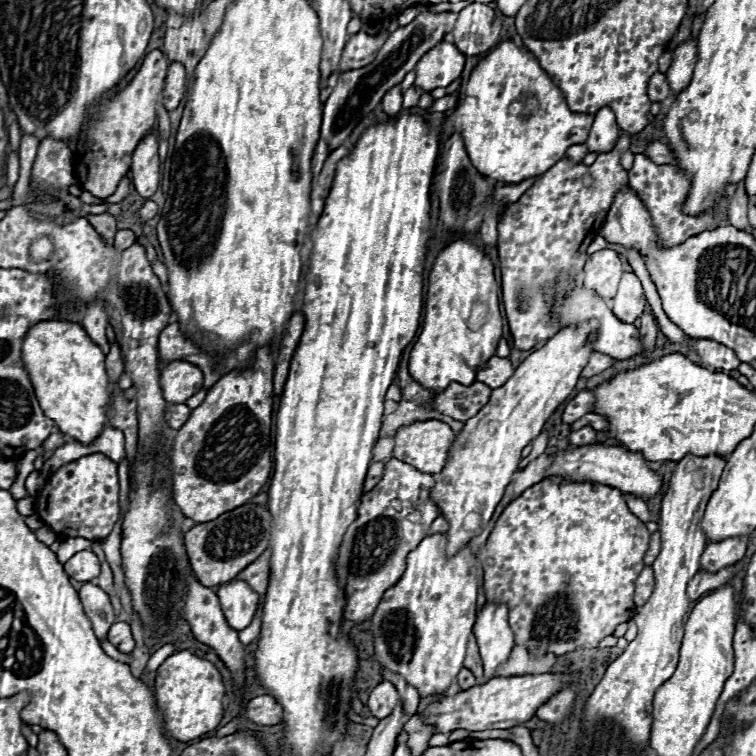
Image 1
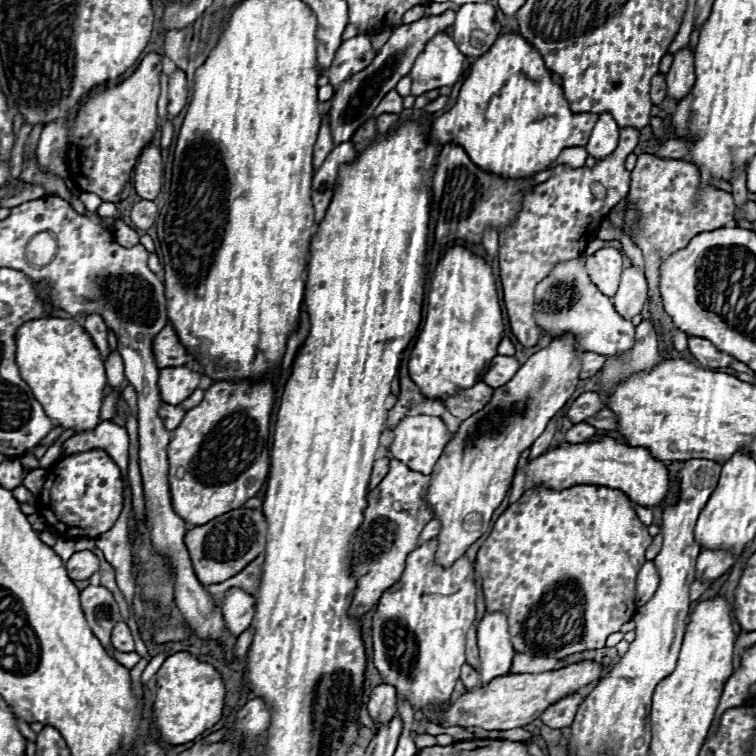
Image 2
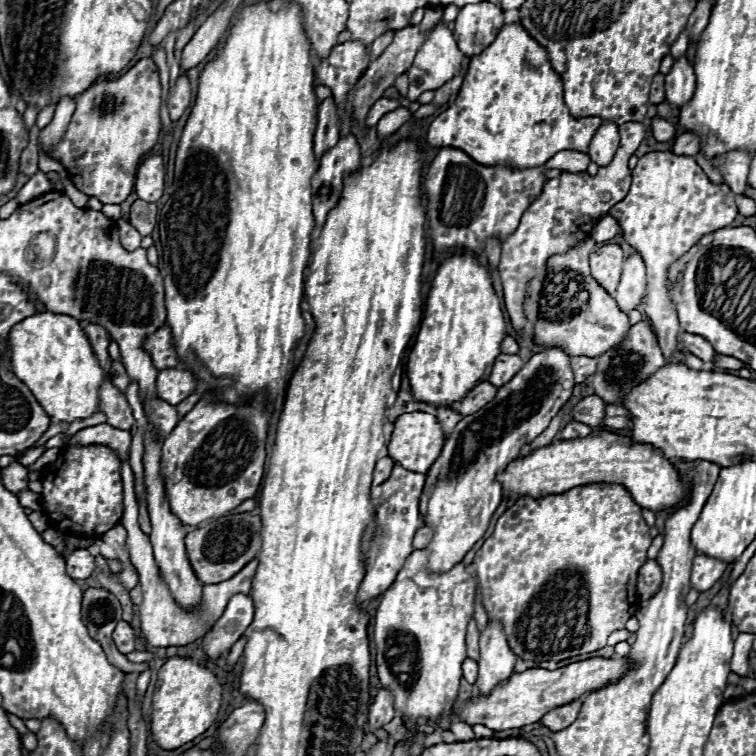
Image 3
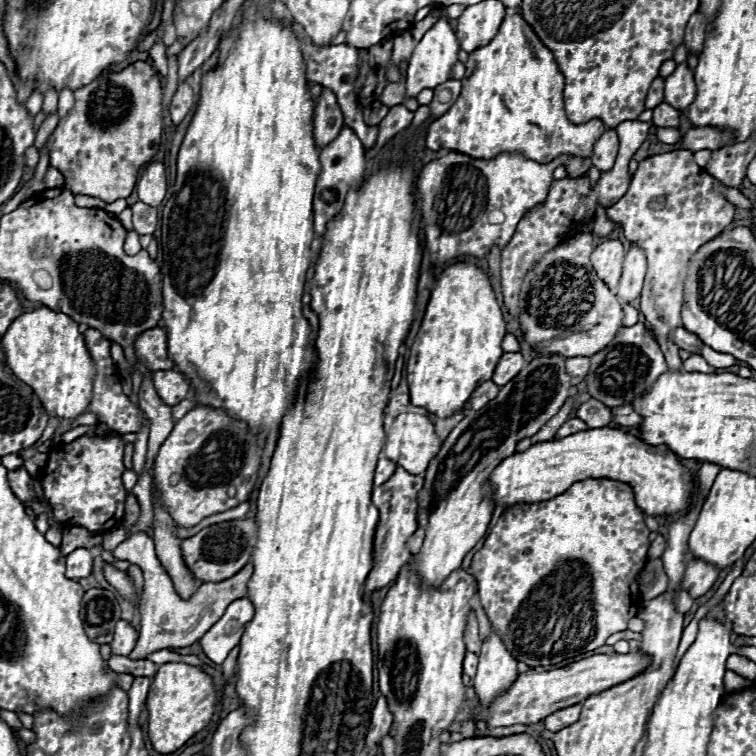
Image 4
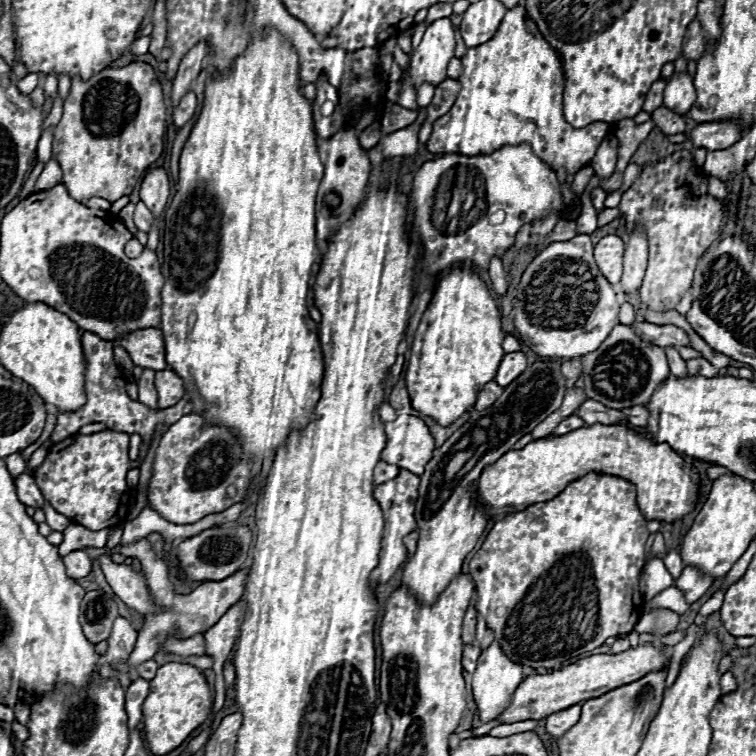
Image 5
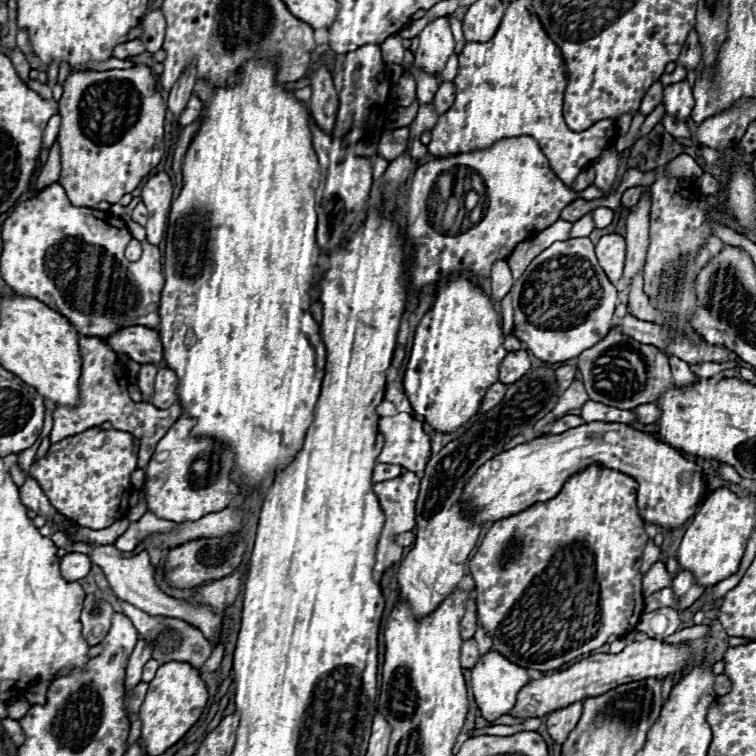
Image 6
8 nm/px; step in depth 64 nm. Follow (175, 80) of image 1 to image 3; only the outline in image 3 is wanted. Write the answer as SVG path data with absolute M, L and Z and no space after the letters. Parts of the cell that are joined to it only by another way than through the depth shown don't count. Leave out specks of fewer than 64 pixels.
M182 74L178 80L176 80L176 86L172 90L172 96L168 100L168 110L170 110L170 118L172 122L178 122L180 116L186 112L186 108L190 106L192 102L192 94L190 94L190 82L188 78Z

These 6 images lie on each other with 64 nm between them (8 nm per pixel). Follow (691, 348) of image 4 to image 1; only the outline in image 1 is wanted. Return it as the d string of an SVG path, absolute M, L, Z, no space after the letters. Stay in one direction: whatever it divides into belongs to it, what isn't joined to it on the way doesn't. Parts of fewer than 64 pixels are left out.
M696 340L694 350L700 356L702 364L718 368L718 370L734 370L740 364L740 360L736 358L736 354L730 348L718 344L718 342L712 342L712 340Z

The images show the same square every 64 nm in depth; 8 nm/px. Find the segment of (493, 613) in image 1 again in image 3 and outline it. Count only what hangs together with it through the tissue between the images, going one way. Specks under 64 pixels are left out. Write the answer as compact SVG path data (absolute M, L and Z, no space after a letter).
M488 622L480 634L480 658L476 688L480 694L490 694L500 682L514 674L516 656L508 648L506 636L498 622Z

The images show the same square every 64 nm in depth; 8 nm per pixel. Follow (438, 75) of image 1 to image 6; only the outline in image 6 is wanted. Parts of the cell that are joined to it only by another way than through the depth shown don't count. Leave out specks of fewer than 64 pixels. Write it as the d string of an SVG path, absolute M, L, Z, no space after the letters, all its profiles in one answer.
M446 16L430 20L420 32L420 46L414 54L416 66L430 74L440 74L450 54L454 52L454 38Z

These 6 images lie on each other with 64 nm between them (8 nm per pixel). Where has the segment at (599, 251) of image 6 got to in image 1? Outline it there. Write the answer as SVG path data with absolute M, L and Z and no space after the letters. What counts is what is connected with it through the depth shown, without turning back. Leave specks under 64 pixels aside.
M600 250L594 252L584 266L584 286L598 292L602 298L614 298L618 290L618 282L622 276L622 262L618 252Z

